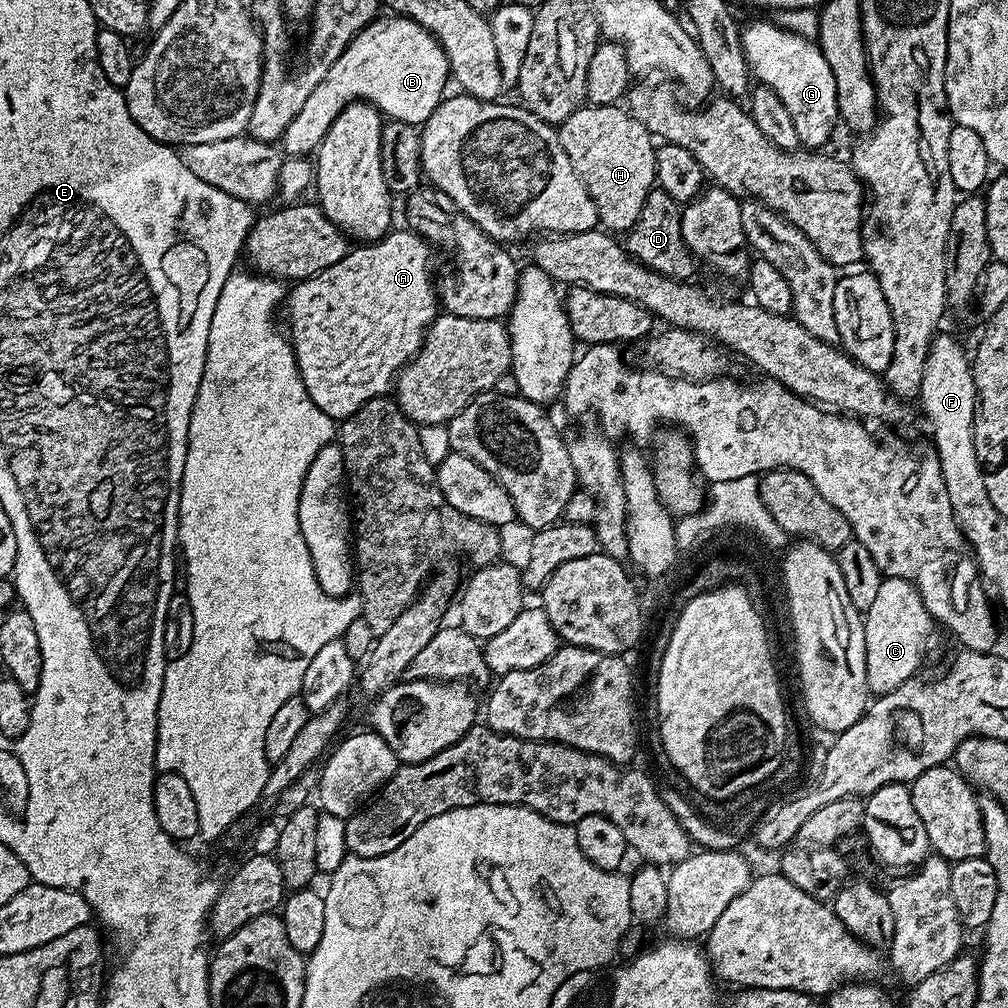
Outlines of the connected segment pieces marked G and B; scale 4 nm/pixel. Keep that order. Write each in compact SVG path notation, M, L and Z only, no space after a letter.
M768 20L743 25L740 37L748 71L759 83L770 86L770 90L782 98L801 145L808 150L823 149L840 120L834 70L830 70L830 62L826 62L815 39L794 34Z
M395 14L389 20L377 18L367 24L342 50L338 62L326 70L326 78L314 86L302 110L294 114L282 137L285 157L307 157L320 147L334 118L346 106L357 103L373 104L389 120L401 120L422 126L445 99L444 87L450 84L448 59L444 48L418 22Z

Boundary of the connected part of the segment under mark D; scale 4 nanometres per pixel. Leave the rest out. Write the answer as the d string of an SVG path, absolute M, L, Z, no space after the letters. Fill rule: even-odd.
M658 186L653 188L646 202L642 204L642 214L638 214L634 226L626 233L626 247L635 260L639 260L650 270L671 280L688 282L695 277L692 275L698 266L682 238L681 211L681 205L674 198L670 198L670 194L666 194Z

